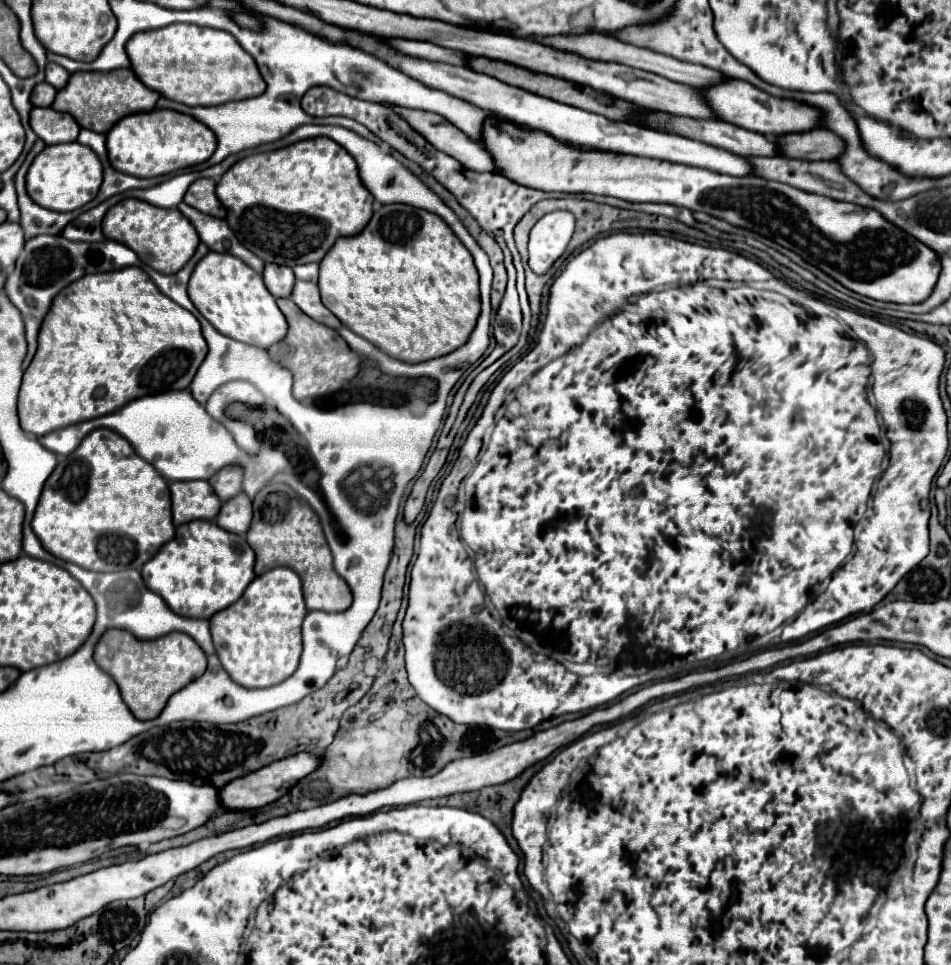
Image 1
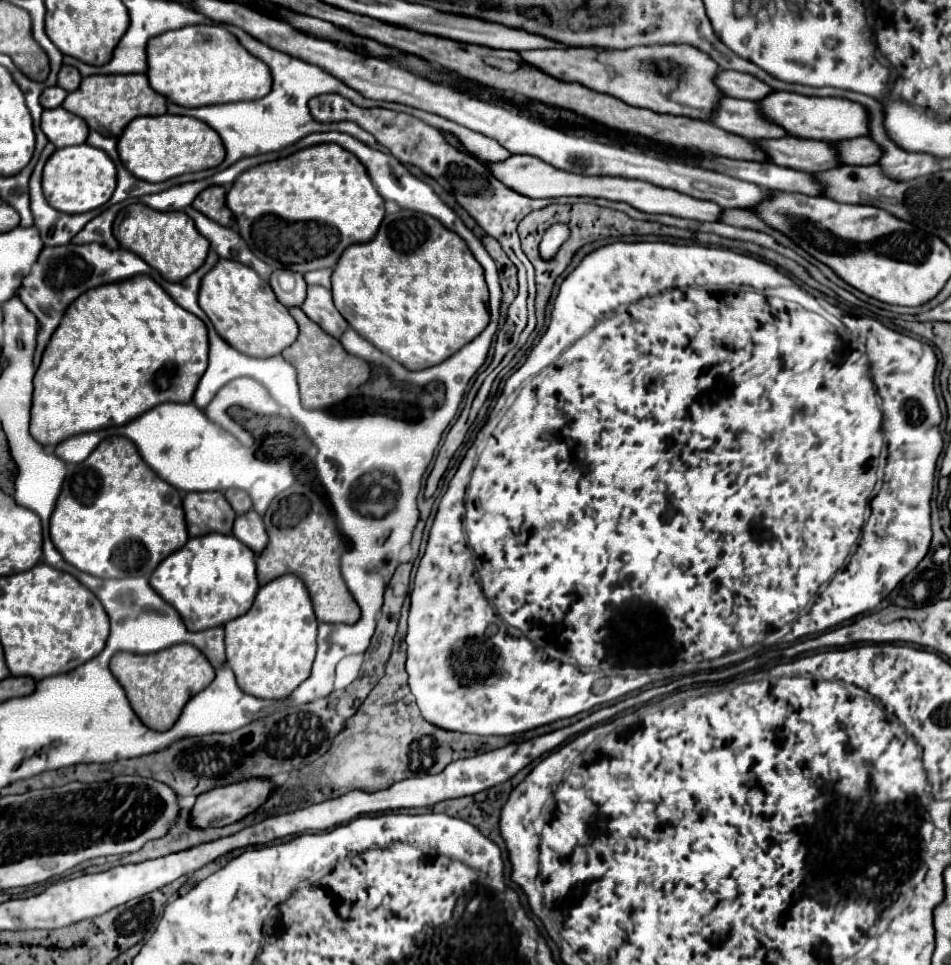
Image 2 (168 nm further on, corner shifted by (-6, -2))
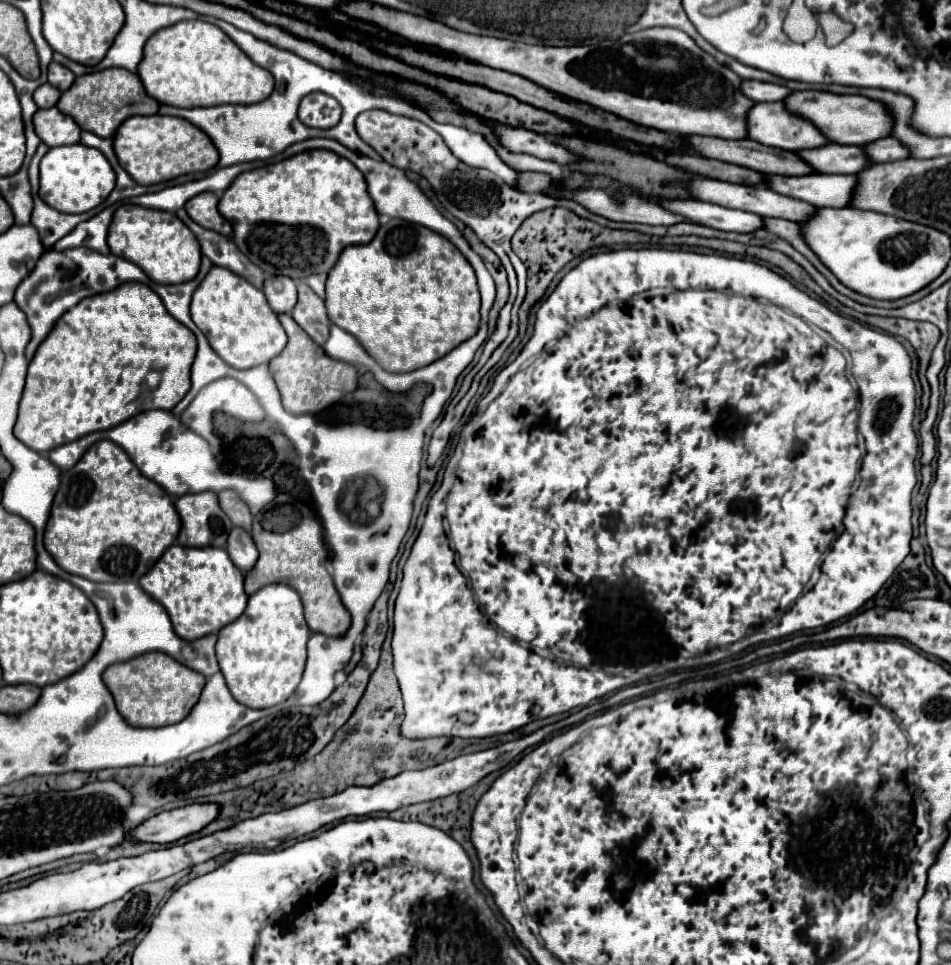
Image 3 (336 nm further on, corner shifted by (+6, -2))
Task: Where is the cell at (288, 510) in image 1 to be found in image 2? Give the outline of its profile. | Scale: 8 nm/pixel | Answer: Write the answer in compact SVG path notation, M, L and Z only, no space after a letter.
M295 483L293 495L277 497L265 517L265 531L269 535L269 543L265 551L257 557L257 581L259 585L265 585L279 575L293 573L297 575L313 601L315 617L321 623L357 623L361 617L361 609L355 603L353 595L349 593L341 571L339 571L339 559L341 559L341 541L335 525L333 513L327 509L327 505L305 485Z

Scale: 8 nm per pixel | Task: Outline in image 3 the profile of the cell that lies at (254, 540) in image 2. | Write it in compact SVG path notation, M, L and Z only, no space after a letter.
M241 527L231 529L225 549L231 555L231 561L243 571L249 571L259 557L257 547L253 543L253 537L247 531L241 531Z

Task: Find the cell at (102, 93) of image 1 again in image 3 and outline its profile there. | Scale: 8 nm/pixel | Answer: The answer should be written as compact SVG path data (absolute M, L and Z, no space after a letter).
M119 67L103 69L97 73L87 73L87 75L77 77L75 83L65 93L61 93L57 107L61 113L71 115L83 131L91 131L99 137L113 137L115 135L117 125L119 125L117 117L121 117L123 111L153 115L159 109L155 99L145 97L145 91L143 91L139 77L135 73L131 73L127 69L119 69Z

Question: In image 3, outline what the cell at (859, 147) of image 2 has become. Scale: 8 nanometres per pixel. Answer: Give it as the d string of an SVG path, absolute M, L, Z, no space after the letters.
M893 137L877 139L875 143L867 143L863 147L865 147L865 151L869 151L869 159L873 159L873 163L897 161L897 159L905 159L907 157L907 149Z

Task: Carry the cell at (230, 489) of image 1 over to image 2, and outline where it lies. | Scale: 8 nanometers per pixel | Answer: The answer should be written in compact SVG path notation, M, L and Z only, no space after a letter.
M237 489L225 491L225 499L229 501L229 505L233 507L233 511L237 515L243 515L243 513L251 511L251 507L253 507L251 499L249 499L249 495L245 495L245 491L237 491Z

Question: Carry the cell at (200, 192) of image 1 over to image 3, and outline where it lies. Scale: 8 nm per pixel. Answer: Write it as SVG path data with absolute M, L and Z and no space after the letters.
M201 193L185 203L185 211L205 229L213 229L221 235L231 235L231 223L217 209L219 197L215 193Z

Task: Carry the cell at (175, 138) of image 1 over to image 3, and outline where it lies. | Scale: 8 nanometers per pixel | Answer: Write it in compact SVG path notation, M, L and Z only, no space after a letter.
M165 115L129 117L117 129L113 149L119 163L139 185L153 185L185 173L209 171L219 159L217 149L213 143L209 143L209 137L199 127L193 127L193 123L181 117Z

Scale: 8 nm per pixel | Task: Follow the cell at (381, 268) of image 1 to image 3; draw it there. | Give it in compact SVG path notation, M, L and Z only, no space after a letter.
M391 219L383 223L367 245L349 245L341 251L327 277L325 305L329 319L351 333L377 363L391 373L407 373L447 355L475 335L479 327L479 289L469 261L449 239L421 227Z

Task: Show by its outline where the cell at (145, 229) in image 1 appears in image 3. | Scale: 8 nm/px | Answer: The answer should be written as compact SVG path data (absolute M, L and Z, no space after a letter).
M125 203L117 207L113 215L113 223L109 225L107 243L113 255L123 257L137 267L141 267L147 277L155 283L183 283L197 275L201 265L201 249L195 235L185 227L175 213L145 209L133 203Z

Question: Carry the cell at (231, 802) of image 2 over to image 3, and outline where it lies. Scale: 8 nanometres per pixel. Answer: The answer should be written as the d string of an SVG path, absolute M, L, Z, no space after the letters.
M191 803L173 811L163 811L135 831L131 831L133 839L149 841L149 843L175 843L181 837L201 831L205 825L219 817L219 803Z

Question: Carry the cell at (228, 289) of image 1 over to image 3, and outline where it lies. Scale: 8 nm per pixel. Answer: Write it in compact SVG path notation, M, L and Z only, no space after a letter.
M213 265L205 279L199 283L191 301L191 319L203 331L217 355L235 369L249 369L269 363L279 355L287 343L285 329L269 307L263 291L245 283L233 271Z

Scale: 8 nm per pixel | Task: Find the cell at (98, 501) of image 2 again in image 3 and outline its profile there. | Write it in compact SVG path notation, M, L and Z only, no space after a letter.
M97 441L85 455L67 471L61 471L61 487L55 495L51 517L45 527L45 549L55 563L67 573L85 577L89 581L139 581L153 563L177 539L181 521L173 505L173 497L151 479L137 471L129 455L113 441Z

